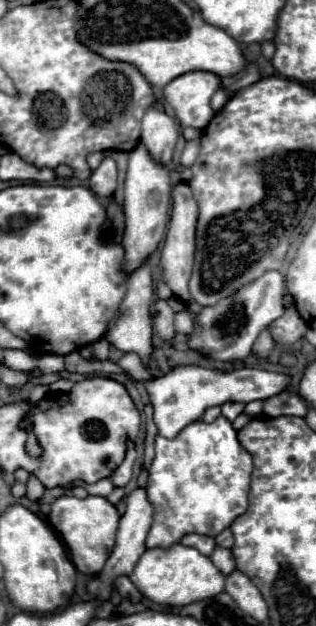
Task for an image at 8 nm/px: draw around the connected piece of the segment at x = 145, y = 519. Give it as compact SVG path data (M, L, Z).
M138 486L134 488L134 492L126 498L126 512L122 514L120 518L120 524L118 524L118 532L116 532L116 546L110 554L110 558L106 560L106 566L100 574L100 578L92 580L88 584L88 590L90 594L94 594L98 600L108 600L110 594L112 594L112 588L114 588L114 578L116 576L122 576L122 574L132 574L134 570L134 564L138 562L138 558L146 552L146 546L144 546L144 540L146 540L146 534L148 534L148 528L152 524L152 504L146 496L146 486Z

